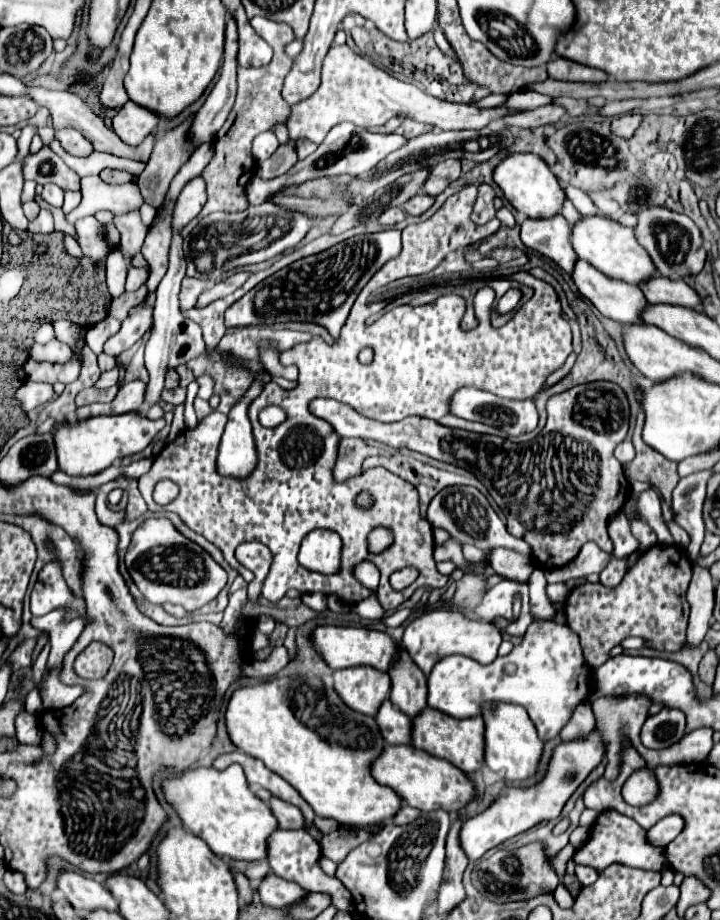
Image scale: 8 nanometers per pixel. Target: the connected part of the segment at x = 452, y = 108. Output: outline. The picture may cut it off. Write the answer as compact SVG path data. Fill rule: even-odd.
M333 45L323 61L321 87L305 99L305 103L297 103L291 107L291 117L287 123L291 139L305 137L313 143L321 143L331 127L341 121L351 121L363 129L385 125L391 117L417 119L421 123L429 123L443 131L447 129L483 129L493 121L503 119L505 115L513 115L519 109L509 107L477 107L465 103L449 103L435 99L415 85L405 83L387 71L375 67L369 59L355 55L347 45Z

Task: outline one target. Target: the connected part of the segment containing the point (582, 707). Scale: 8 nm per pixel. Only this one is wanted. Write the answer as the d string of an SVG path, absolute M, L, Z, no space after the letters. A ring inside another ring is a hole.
M581 701L581 703L575 707L569 723L561 729L559 737L561 737L563 741L569 741L569 739L585 737L585 735L591 733L593 729L595 729L595 717L593 717L593 711L591 711L591 703L589 703L589 701Z

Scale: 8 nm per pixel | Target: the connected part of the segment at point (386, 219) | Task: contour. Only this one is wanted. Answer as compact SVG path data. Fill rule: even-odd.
M389 207L381 217L379 217L379 223L381 225L387 225L387 227L395 227L397 223L401 223L405 219L405 213L401 207Z

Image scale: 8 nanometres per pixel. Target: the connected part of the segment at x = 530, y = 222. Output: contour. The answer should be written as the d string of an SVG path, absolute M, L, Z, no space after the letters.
M561 213L549 219L525 219L521 223L521 241L525 247L555 261L563 271L573 271L577 255L569 245L569 223Z

